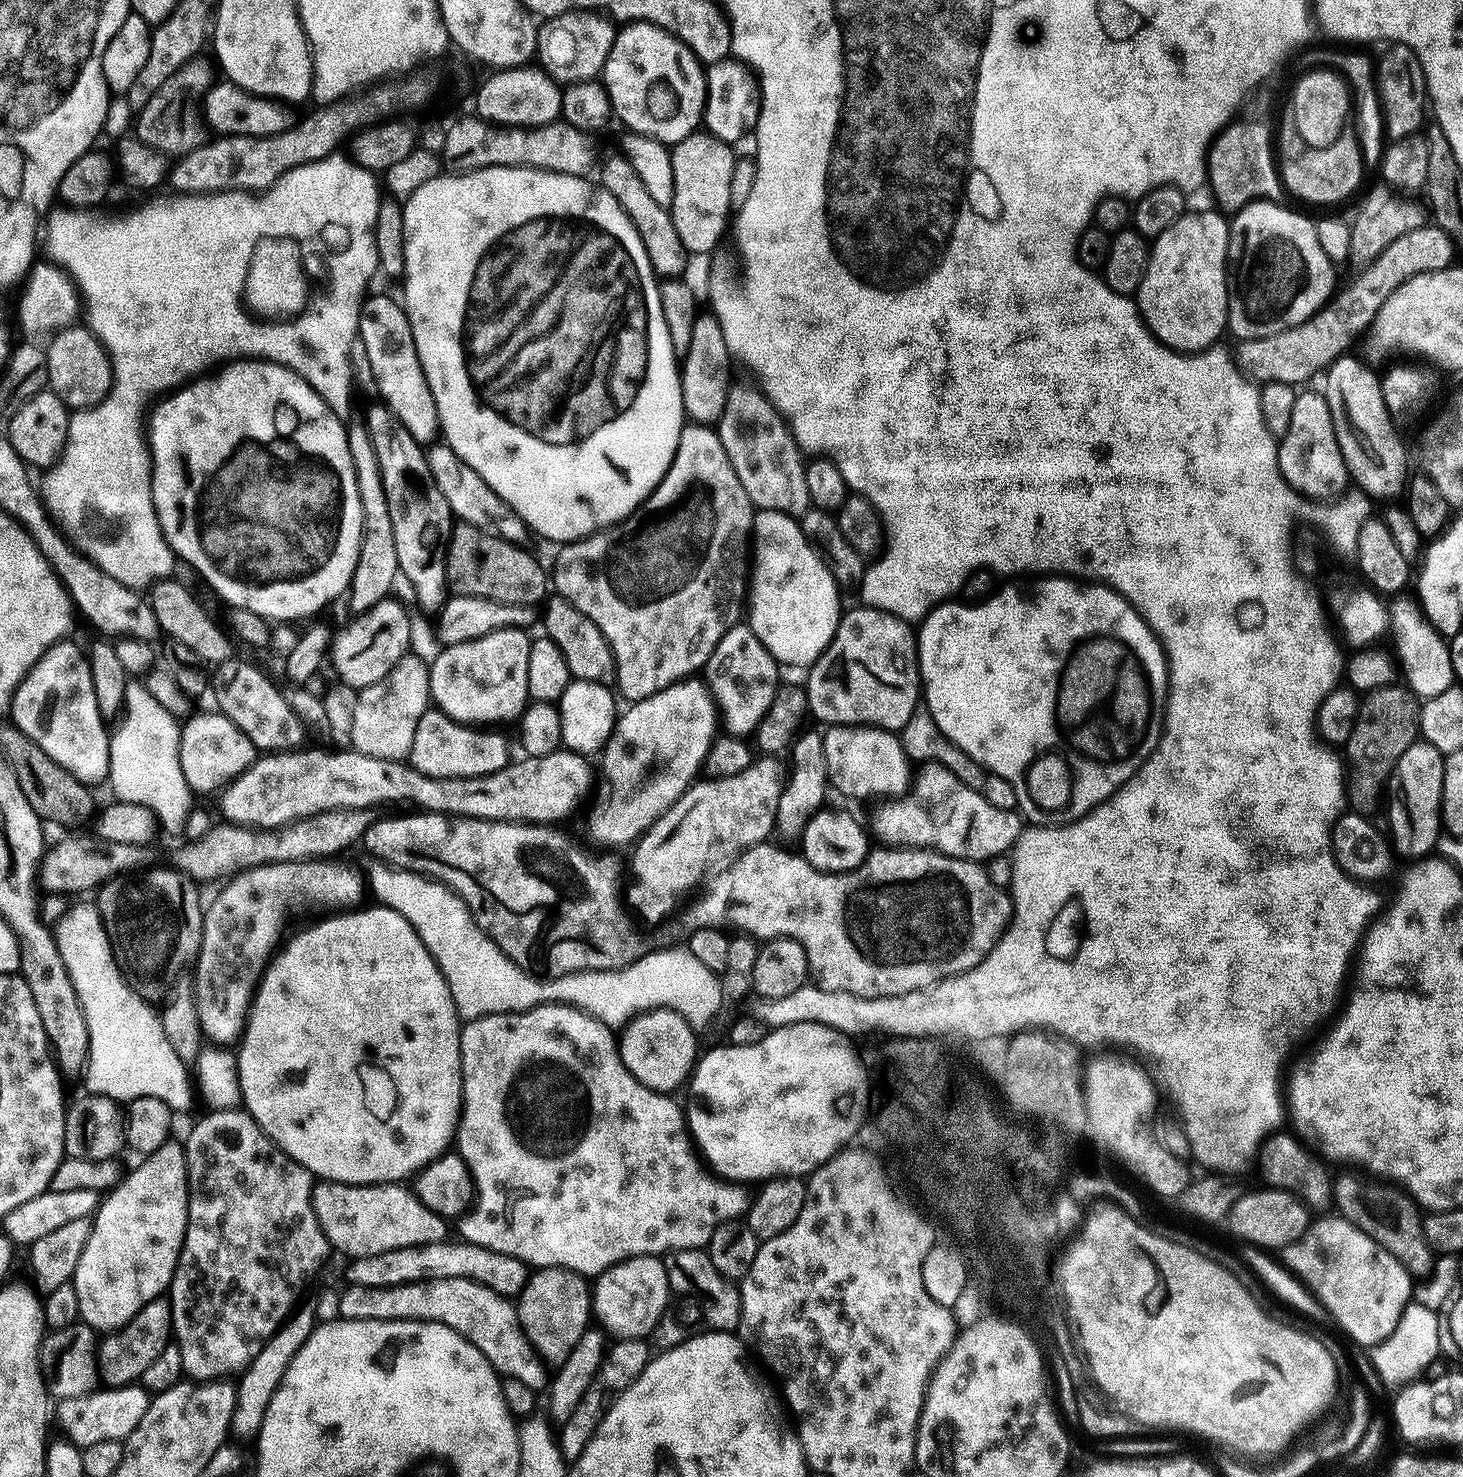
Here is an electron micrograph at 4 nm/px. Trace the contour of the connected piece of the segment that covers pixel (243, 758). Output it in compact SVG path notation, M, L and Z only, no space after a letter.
M219 711L200 712L187 717L180 729L180 769L193 793L223 789L225 784L236 780L255 764L258 750L230 718Z

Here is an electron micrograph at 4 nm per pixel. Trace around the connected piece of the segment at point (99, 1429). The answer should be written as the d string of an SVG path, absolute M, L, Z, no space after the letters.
M125 1384L123 1388L111 1390L97 1390L85 1392L83 1396L66 1398L59 1401L60 1424L67 1439L81 1449L90 1446L94 1442L106 1442L107 1440L128 1439L128 1436L142 1422L142 1414L146 1414L150 1393L147 1388L136 1384Z

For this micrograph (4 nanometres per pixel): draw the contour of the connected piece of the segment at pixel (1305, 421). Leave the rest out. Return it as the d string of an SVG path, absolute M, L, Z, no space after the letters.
M1297 391L1294 398L1294 411L1290 418L1290 427L1284 436L1278 440L1278 462L1284 475L1284 480L1301 497L1309 496L1312 500L1335 501L1349 491L1350 477L1346 458L1342 458L1342 450L1338 446L1338 434L1334 434L1334 418L1330 418L1330 406L1326 402L1323 391Z

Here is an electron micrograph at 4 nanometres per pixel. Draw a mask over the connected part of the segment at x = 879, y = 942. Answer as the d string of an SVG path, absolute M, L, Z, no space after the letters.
M765 842L762 844L755 844L754 847L748 848L744 852L740 853L727 868L723 869L715 877L716 880L712 884L712 889L704 896L704 901L700 904L700 916L705 925L708 926L725 926L724 924L734 924L738 927L741 933L747 934L749 937L755 938L760 942L767 942L777 938L787 938L789 940L796 940L806 950L806 956L808 958L808 966L811 975L814 977L815 983L821 988L830 990L831 992L849 992L850 994L858 994L862 998L882 998L883 996L897 996L898 994L906 994L907 992L913 992L919 988L931 988L933 984L939 984L941 980L946 980L950 976L958 976L962 972L969 972L974 966L978 966L987 956L990 954L990 950L999 942L1000 937L1004 935L1004 929L1008 927L1008 921L1012 919L1012 901L1009 893L1005 889L994 886L994 882L990 882L987 871L977 861L963 860L962 858L954 858L948 856L944 852L937 852L930 848L916 848L913 846L876 846L869 851L869 854L863 862L860 863L853 872L823 872L818 870L814 866L810 866L810 862L805 860L803 855L797 854L795 851L787 852L784 848L775 848L772 842Z

